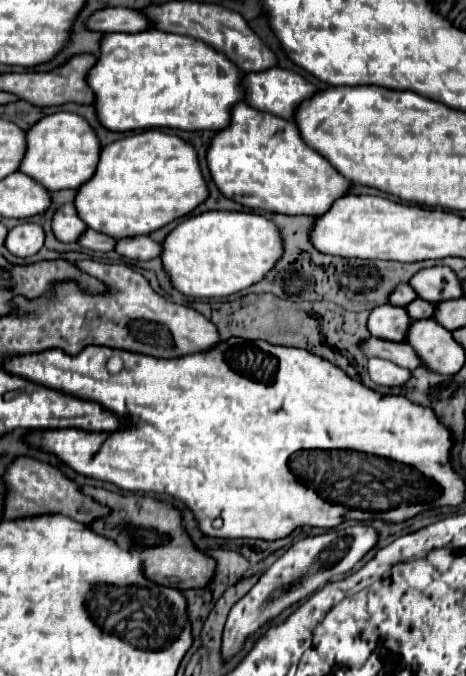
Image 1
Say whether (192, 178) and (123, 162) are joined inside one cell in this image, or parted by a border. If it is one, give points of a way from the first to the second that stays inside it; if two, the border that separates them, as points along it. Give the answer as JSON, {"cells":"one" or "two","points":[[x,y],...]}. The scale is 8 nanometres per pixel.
{"cells":"one","points":[[132,181]]}

